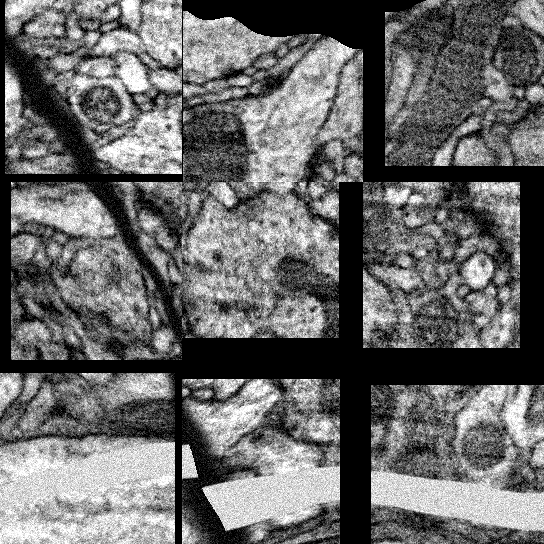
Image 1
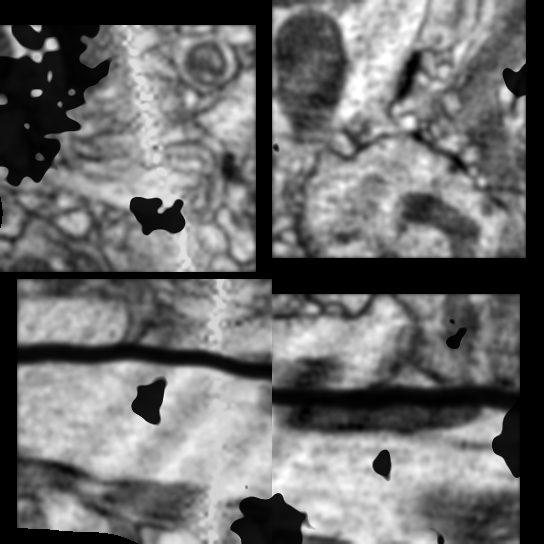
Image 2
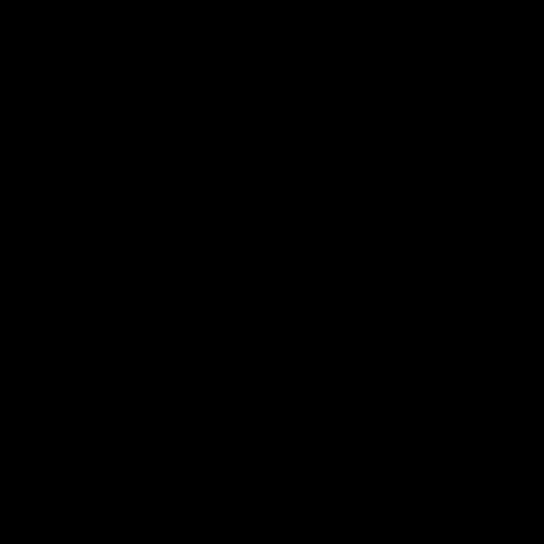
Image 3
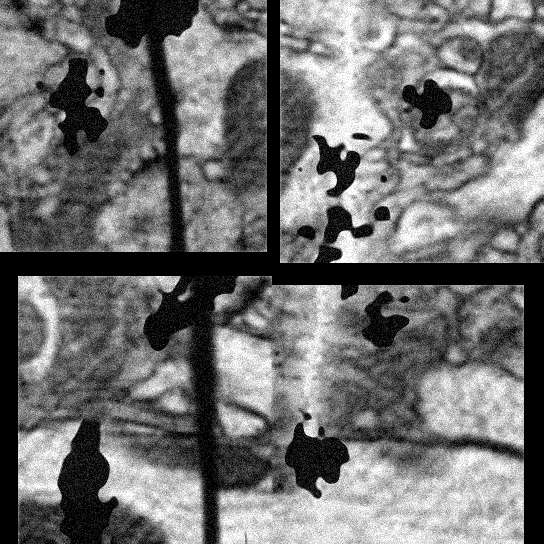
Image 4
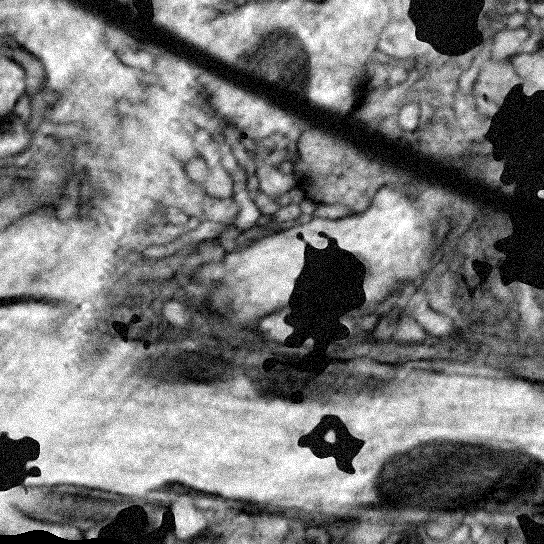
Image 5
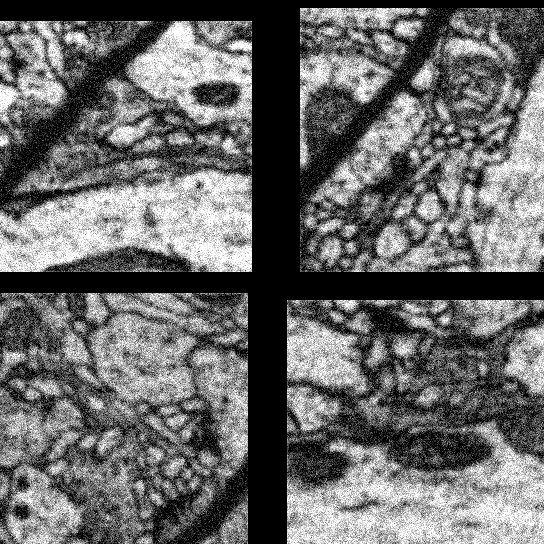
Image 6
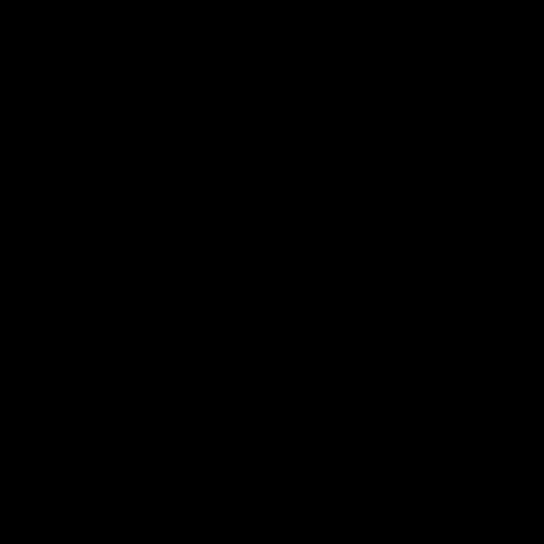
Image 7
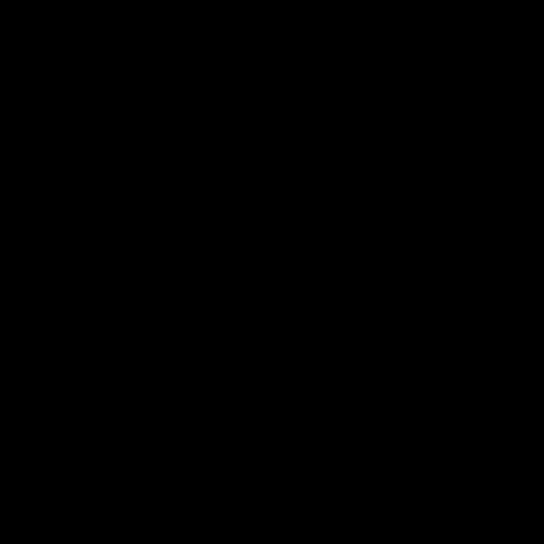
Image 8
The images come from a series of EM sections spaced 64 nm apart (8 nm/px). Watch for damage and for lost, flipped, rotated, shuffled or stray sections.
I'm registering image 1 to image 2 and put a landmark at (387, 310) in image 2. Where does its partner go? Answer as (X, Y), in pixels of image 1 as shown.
(261, 389)

